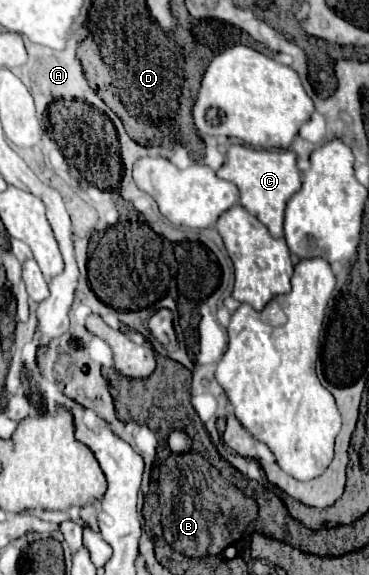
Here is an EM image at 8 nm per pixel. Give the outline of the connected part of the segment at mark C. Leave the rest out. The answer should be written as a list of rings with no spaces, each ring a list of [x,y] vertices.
[[[230,145],[224,165],[216,171],[220,179],[234,183],[240,191],[240,205],[256,215],[272,237],[282,237],[284,207],[290,195],[300,187],[300,171],[296,169],[296,153],[290,149],[256,149],[248,145]]]

